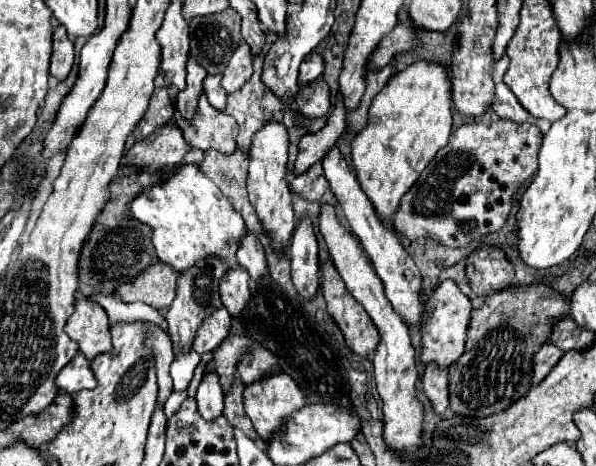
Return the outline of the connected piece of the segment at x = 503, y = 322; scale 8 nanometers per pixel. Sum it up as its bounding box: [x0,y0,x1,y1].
[448,285,568,417]

